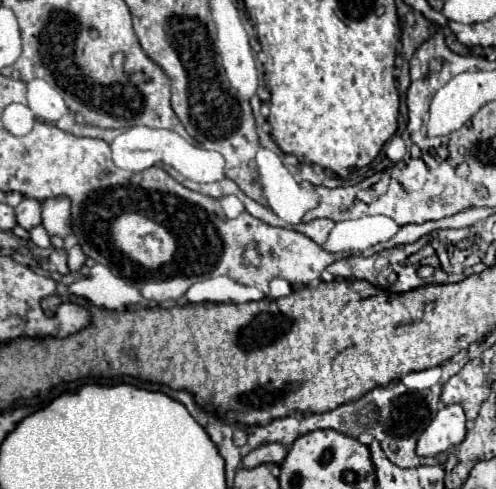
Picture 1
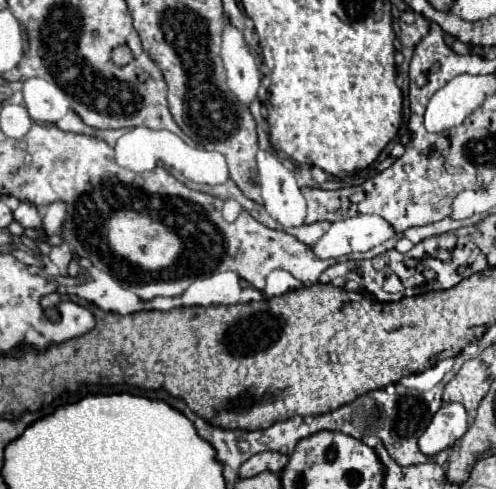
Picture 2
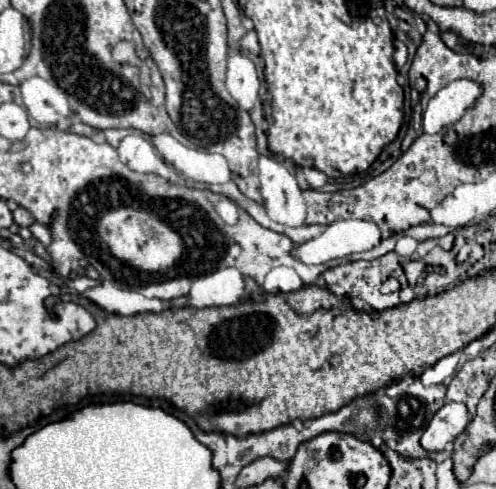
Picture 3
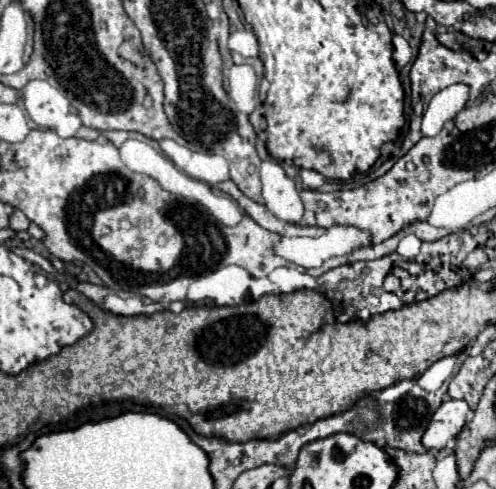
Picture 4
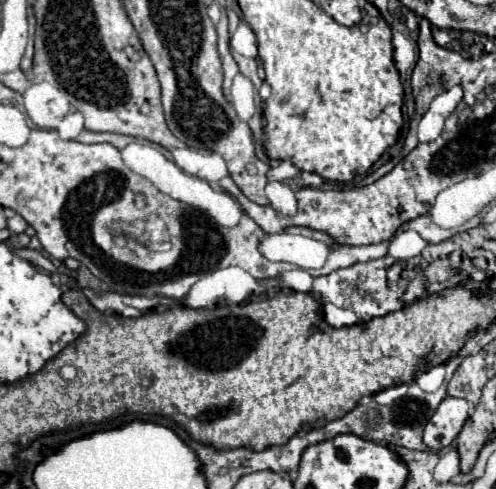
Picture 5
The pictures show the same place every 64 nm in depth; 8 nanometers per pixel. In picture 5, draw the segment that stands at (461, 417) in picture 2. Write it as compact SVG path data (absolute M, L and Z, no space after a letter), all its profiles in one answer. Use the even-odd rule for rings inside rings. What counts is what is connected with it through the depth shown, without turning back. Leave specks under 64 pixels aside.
M444 398L432 416L432 420L424 428L424 444L430 450L440 450L450 446L450 442L458 436L462 430L466 418L468 418L470 406L464 398Z

